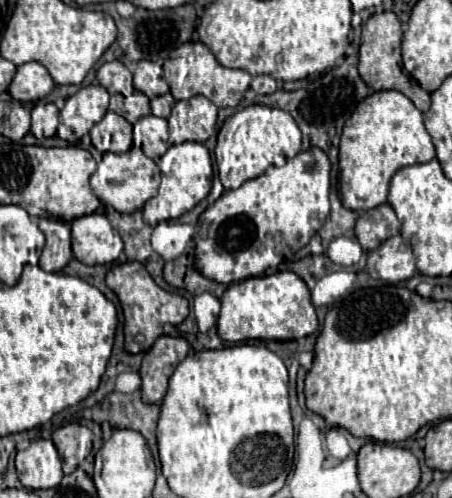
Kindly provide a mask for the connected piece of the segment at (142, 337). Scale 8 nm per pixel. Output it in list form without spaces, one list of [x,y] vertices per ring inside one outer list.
[[[127,261],[123,265],[111,267],[107,273],[107,285],[117,293],[125,317],[125,349],[129,353],[145,353],[151,349],[157,337],[163,335],[163,327],[167,323],[179,325],[189,315],[189,303],[181,295],[173,295],[169,291],[163,291],[147,273],[145,265],[139,261]]]

